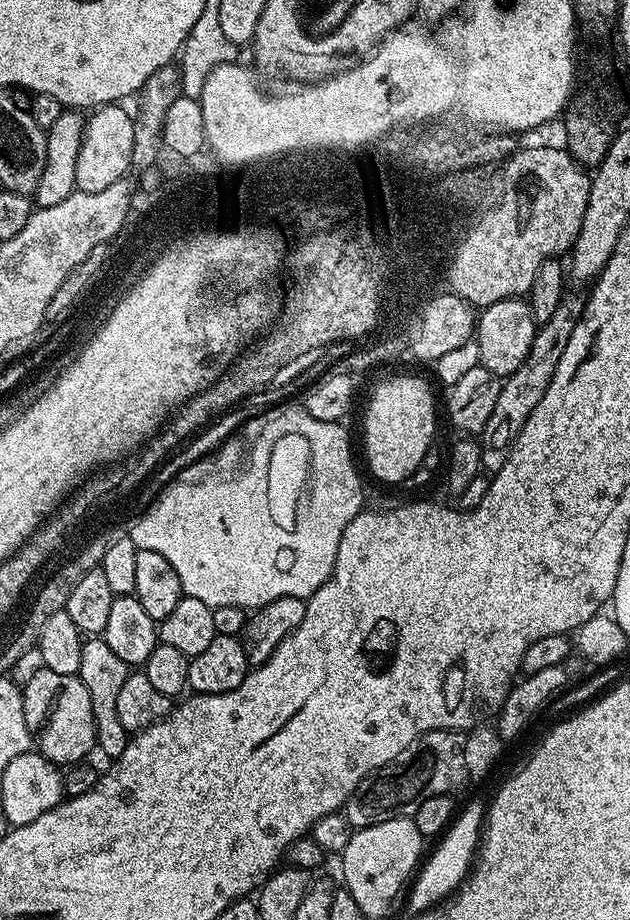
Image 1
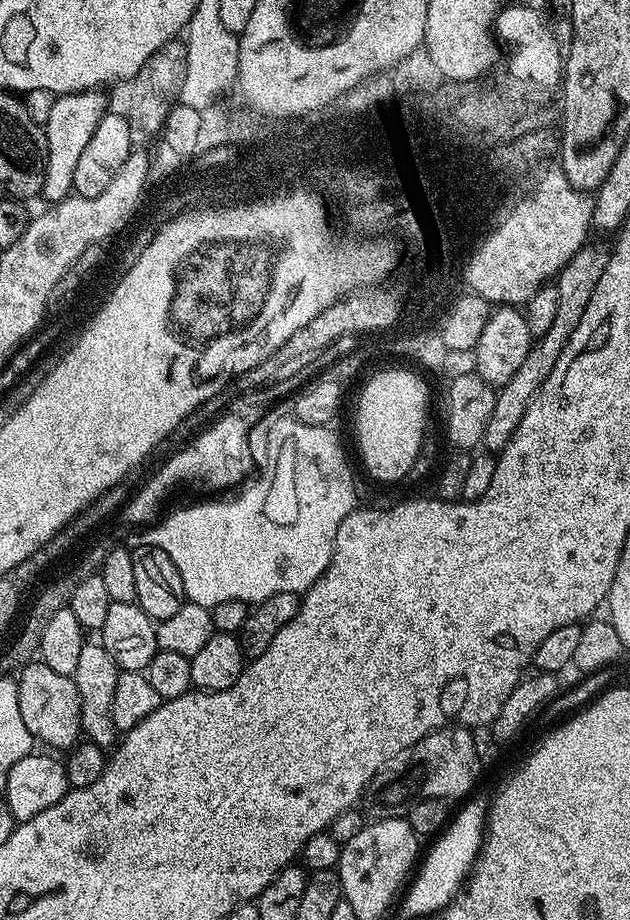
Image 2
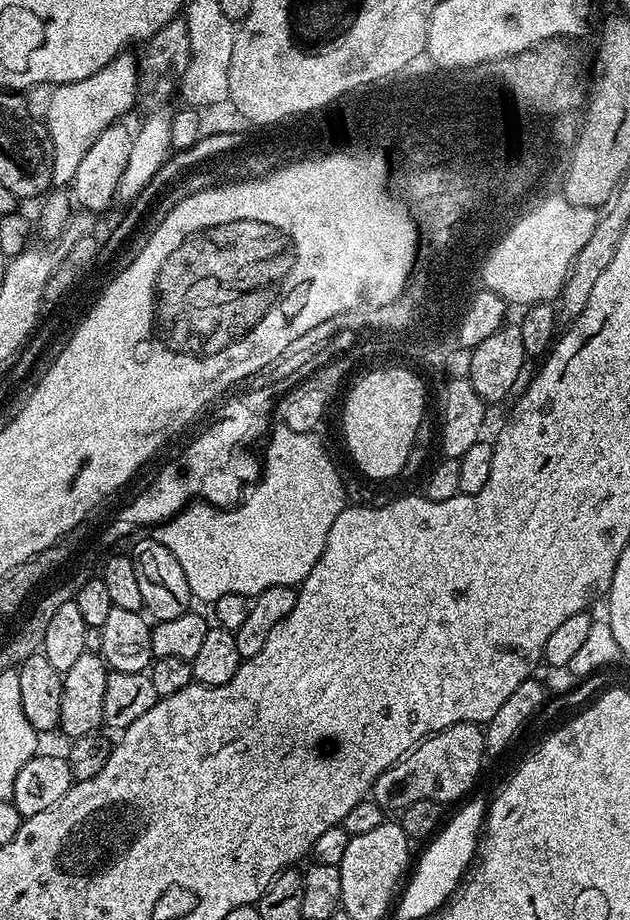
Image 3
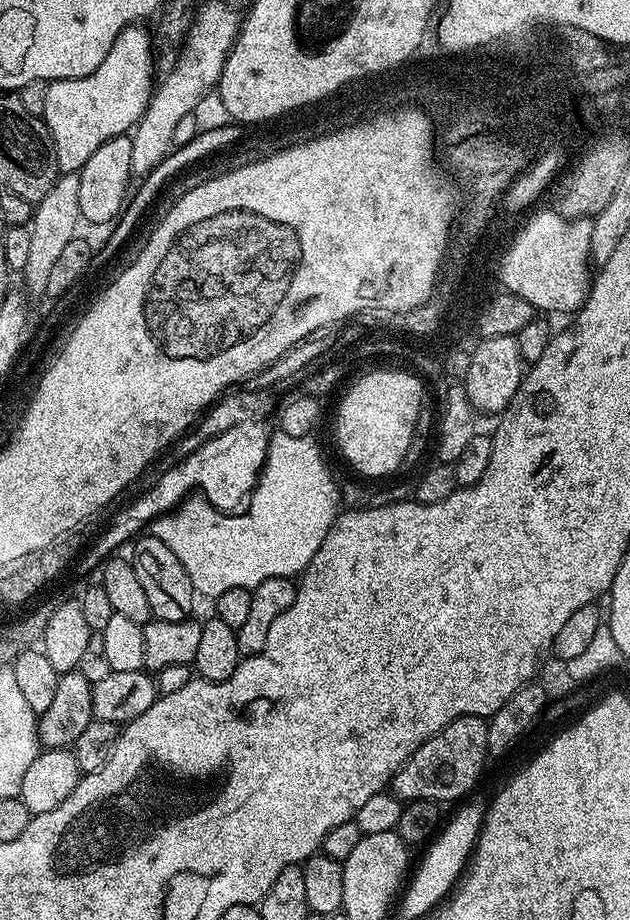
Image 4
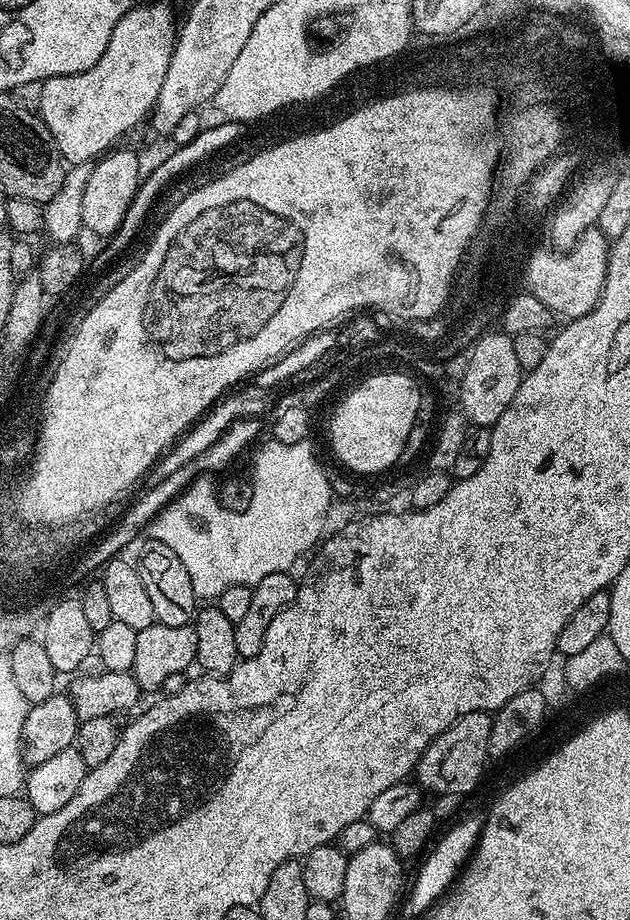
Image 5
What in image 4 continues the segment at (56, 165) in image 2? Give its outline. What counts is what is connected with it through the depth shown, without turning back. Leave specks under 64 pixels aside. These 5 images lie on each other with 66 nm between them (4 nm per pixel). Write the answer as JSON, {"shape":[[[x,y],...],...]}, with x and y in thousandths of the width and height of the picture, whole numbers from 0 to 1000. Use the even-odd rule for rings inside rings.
{"shape":[[[210,26],[195,30],[187,41],[181,41],[181,50],[175,50],[175,59],[162,63],[162,72],[156,72],[156,76],[122,87],[84,87],[78,90],[73,98],[73,120],[67,129],[83,147],[97,188],[125,188],[137,172],[143,172],[143,167],[149,167],[149,163],[156,163],[162,154],[211,142],[240,111],[244,99],[241,78],[244,79],[243,40],[235,30],[232,33],[222,26]]]}

